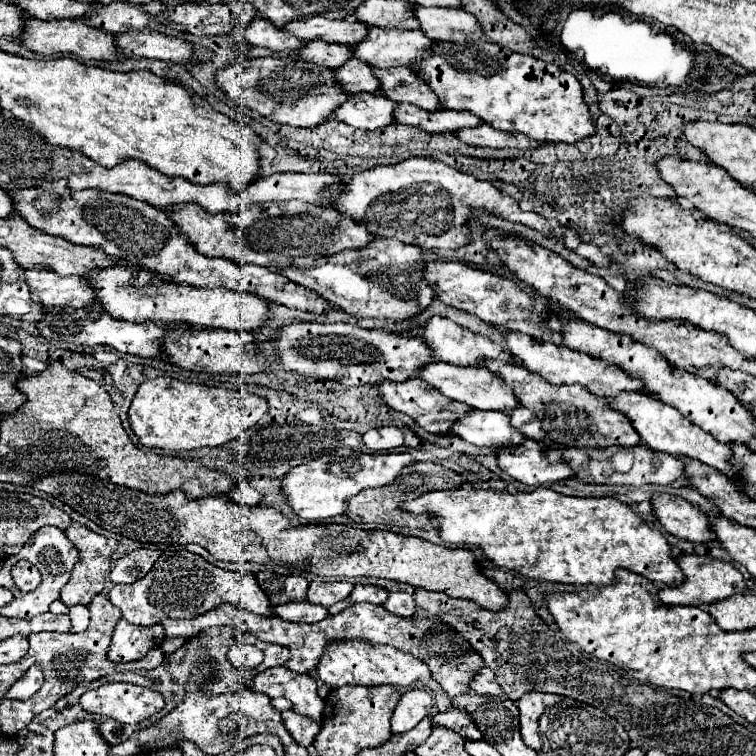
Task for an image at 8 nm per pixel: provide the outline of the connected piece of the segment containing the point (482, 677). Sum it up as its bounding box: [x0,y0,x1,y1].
[472,668,504,696]

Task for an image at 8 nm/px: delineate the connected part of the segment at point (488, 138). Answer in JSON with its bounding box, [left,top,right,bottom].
[456,126,540,150]

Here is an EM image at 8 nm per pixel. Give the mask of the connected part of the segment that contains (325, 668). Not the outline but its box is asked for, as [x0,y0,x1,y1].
[316,640,432,688]

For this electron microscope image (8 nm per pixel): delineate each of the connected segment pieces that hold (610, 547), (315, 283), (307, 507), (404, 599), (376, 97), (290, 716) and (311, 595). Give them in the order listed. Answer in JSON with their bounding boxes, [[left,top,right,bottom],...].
[[400,486,684,586],[280,238,434,322],[282,444,412,524],[384,592,414,616],[336,94,396,130],[282,710,320,748],[306,582,354,608]]

